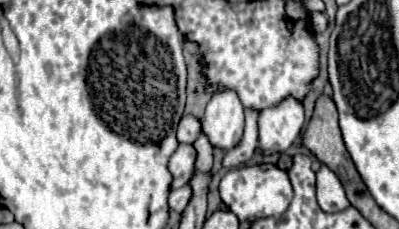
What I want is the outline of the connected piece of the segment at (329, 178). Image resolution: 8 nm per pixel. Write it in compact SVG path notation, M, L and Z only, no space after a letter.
M328 166L316 172L316 198L324 212L340 212L350 206L338 176Z

